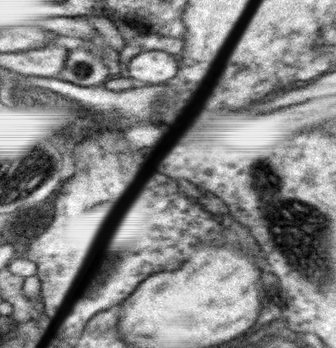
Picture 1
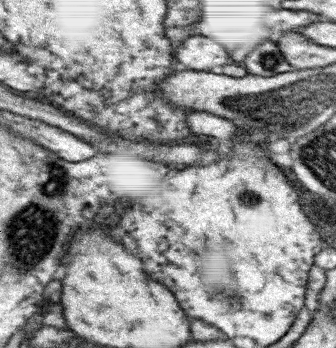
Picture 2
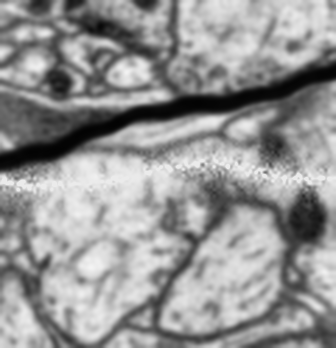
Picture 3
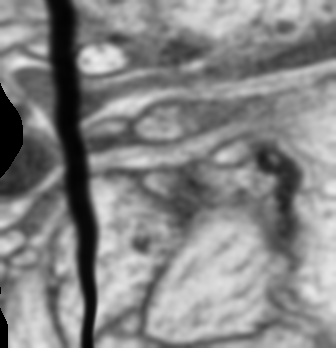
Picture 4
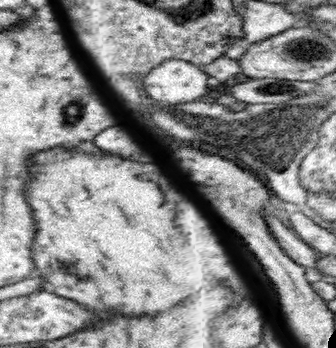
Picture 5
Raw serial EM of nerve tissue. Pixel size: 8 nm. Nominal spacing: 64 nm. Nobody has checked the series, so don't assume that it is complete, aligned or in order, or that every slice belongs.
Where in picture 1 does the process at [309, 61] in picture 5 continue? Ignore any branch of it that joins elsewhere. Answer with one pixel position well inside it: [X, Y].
[47, 64]

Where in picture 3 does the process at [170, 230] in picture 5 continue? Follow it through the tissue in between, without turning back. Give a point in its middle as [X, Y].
[234, 276]

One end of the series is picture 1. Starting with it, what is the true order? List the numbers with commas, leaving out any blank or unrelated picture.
1, 2, 3, 4, 5

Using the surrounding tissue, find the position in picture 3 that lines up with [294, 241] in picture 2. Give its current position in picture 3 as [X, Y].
[45, 222]

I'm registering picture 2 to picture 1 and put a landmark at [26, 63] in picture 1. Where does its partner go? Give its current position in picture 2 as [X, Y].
[317, 57]

